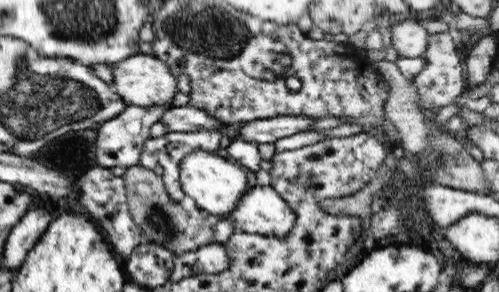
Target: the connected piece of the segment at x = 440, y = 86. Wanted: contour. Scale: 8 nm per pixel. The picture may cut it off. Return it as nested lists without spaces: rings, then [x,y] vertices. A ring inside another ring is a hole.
[[[439,32],[429,35],[429,46],[423,57],[427,59],[427,66],[423,72],[419,72],[415,78],[411,78],[411,84],[419,89],[419,103],[421,109],[432,113],[444,106],[453,103],[454,98],[461,96],[467,88],[466,79],[463,78],[463,66],[461,58],[457,55],[455,44],[449,32]]]

